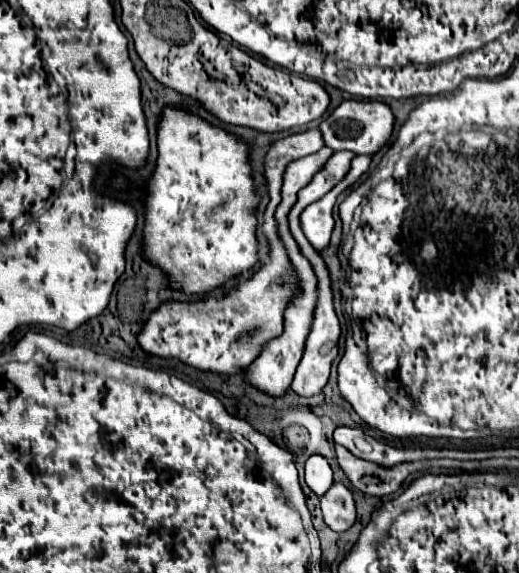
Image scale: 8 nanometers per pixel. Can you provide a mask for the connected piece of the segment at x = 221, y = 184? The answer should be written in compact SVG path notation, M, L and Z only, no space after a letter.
M166 106L158 124L158 168L150 180L146 198L144 256L168 274L170 286L186 294L204 294L222 286L242 270L256 266L258 242L254 208L258 202L260 198L254 192L252 168L248 164L248 144L198 116Z

